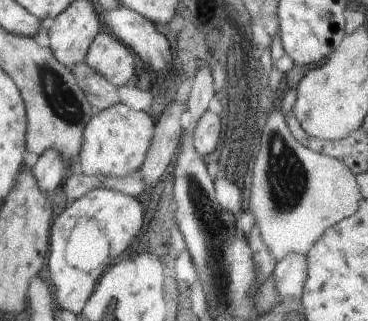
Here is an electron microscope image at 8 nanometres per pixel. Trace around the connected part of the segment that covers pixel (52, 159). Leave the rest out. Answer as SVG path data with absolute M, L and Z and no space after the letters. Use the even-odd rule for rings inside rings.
M45 150L32 167L39 189L53 194L53 190L63 181L63 159L57 150Z

